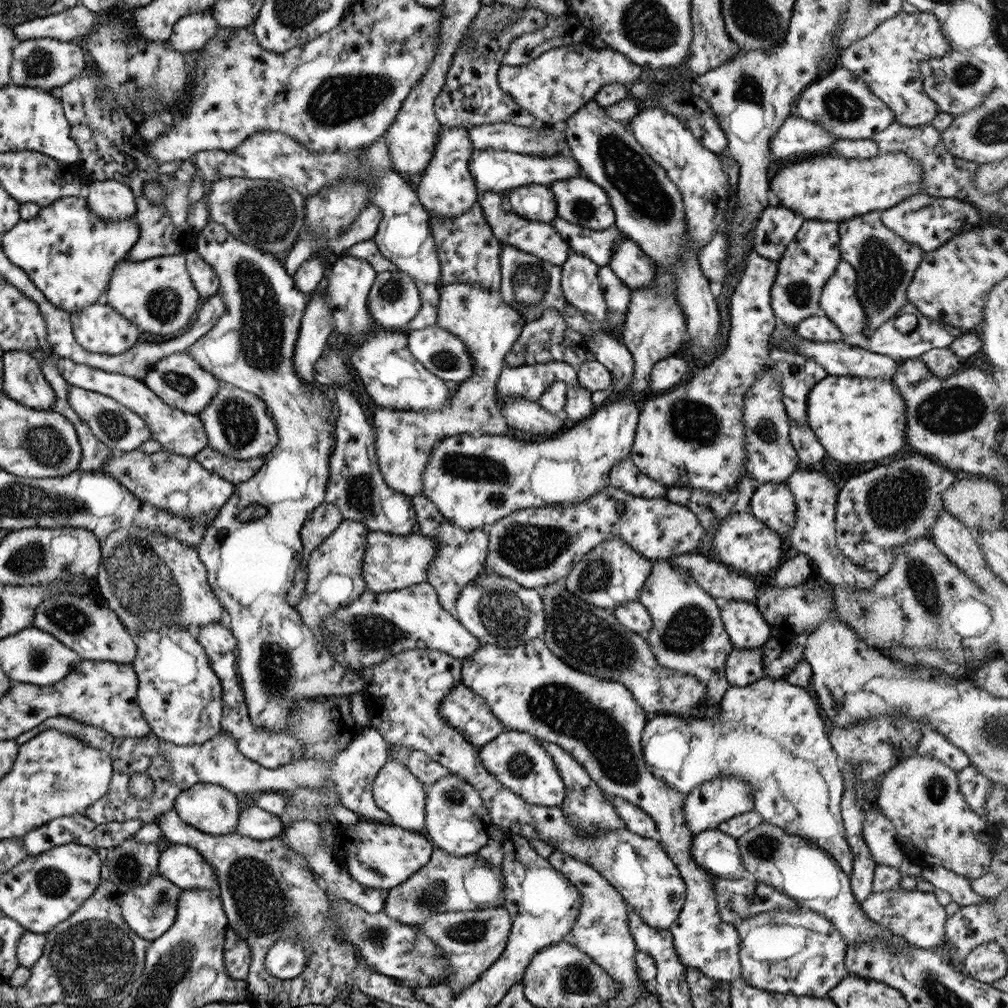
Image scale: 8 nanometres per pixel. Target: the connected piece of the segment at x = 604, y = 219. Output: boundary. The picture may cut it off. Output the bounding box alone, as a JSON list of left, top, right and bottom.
[546,176,615,231]

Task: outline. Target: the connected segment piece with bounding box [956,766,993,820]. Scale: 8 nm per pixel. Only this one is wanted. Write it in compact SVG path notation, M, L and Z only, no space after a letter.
M965 767L956 774L958 793L963 800L984 820L984 802L988 788L993 784L976 768Z

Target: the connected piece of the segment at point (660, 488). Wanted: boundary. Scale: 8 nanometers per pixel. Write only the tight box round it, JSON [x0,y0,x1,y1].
[607,458,666,498]

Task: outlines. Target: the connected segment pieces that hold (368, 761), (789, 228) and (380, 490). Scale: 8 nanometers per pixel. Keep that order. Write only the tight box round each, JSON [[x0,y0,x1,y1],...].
[[159,728,388,823],[752,208,804,262],[325,385,419,535]]

